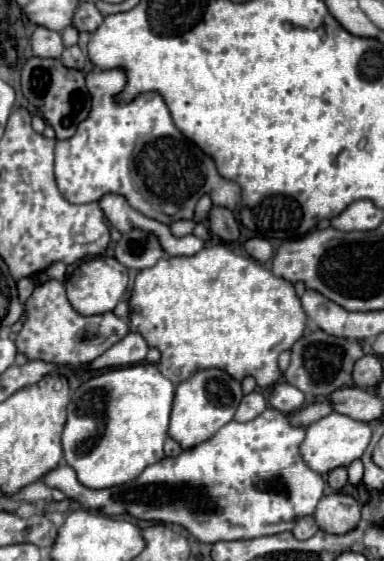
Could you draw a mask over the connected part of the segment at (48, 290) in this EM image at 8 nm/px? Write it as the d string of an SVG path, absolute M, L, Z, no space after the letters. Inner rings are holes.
M54 279L38 285L24 307L28 319L18 333L16 347L24 355L28 355L28 359L64 363L74 367L88 365L128 333L128 323L124 319L118 319L114 313L102 313L92 317L76 313L66 299L64 285Z

